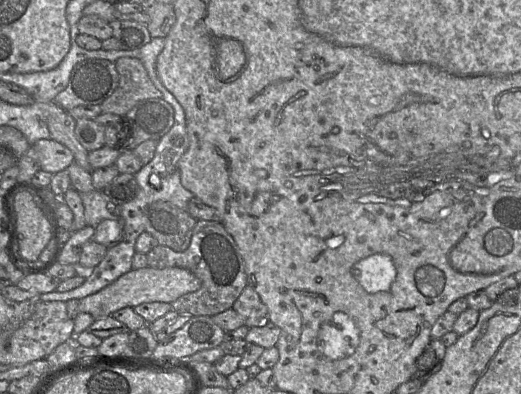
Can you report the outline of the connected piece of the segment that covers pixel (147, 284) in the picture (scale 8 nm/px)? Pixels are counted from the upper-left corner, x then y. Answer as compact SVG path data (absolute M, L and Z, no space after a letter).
M149 266L132 269L121 275L114 282L100 291L88 295L79 301L78 312L89 313L94 320L111 316L112 313L126 307L138 306L144 303L163 302L172 303L184 294L197 291L201 287L201 280L191 271L180 267L166 267L162 269Z

